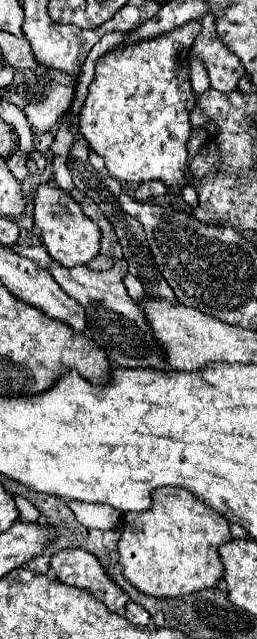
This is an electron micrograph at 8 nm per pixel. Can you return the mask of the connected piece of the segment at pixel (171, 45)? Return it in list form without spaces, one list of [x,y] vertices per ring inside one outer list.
[[[187,22],[185,26],[161,34],[151,40],[143,40],[135,46],[115,48],[101,56],[95,66],[95,80],[89,86],[87,100],[79,112],[79,132],[87,138],[89,148],[95,150],[103,160],[111,176],[123,182],[141,184],[147,180],[161,180],[169,188],[169,194],[177,196],[183,186],[189,184],[185,180],[187,166],[187,142],[189,142],[189,112],[195,106],[195,96],[189,80],[189,50],[193,40],[201,32],[199,22]]]

